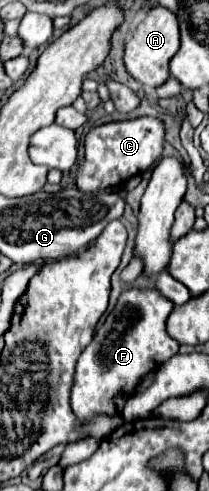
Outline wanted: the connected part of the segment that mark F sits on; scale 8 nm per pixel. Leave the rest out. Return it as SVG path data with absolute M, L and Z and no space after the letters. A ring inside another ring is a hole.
M130 287L120 295L116 307L108 313L104 325L96 331L92 343L82 351L76 363L70 405L82 425L92 423L98 415L120 415L126 401L136 393L142 375L156 371L166 359L178 353L180 343L166 333L166 319L172 309L174 303L156 287Z

